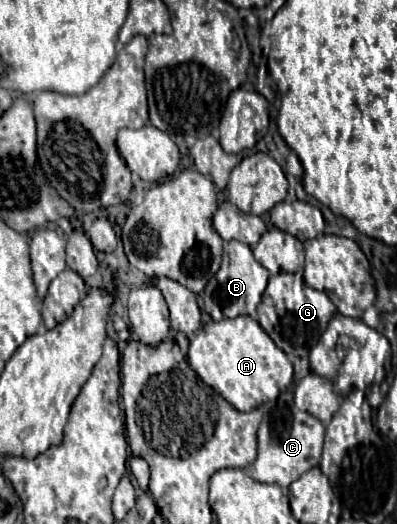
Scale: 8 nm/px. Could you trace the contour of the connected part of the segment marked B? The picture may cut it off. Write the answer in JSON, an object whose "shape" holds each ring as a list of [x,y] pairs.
{"shape":[[[227,241],[223,249],[223,261],[221,269],[213,277],[213,301],[219,305],[223,317],[235,319],[239,315],[255,315],[257,305],[261,301],[261,295],[267,287],[269,271],[255,261],[253,251],[249,245],[241,241]]]}

